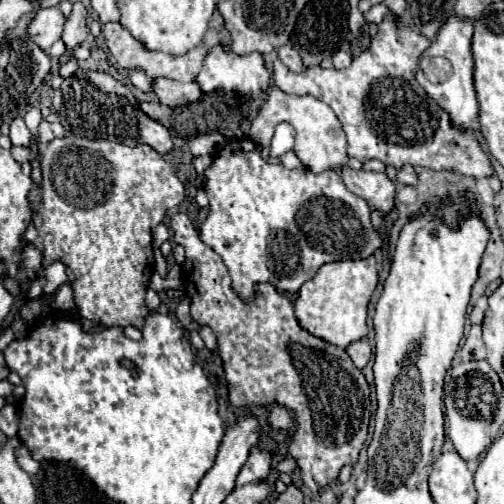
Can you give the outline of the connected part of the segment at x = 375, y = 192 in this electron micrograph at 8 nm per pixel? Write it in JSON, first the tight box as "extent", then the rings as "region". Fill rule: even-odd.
{"extent":[342,167,396,213],"region":[[[342,167],[342,179],[344,185],[364,197],[370,207],[376,207],[384,213],[388,213],[394,207],[394,195],[396,195],[396,183],[388,179],[386,173],[376,173],[376,171],[356,171],[350,167]]]}

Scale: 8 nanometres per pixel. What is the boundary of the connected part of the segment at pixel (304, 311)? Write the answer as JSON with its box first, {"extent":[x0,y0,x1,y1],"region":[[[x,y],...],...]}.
{"extent":[294,257,378,347],"region":[[[368,257],[362,261],[335,261],[322,265],[314,279],[306,281],[298,291],[294,313],[300,327],[338,347],[348,347],[352,341],[364,339],[368,335],[366,307],[378,283],[376,266],[375,257]]]}

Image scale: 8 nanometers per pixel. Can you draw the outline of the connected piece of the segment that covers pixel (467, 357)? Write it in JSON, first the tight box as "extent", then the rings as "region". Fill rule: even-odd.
{"extent":[460,325,486,361],"region":[[[472,325],[464,347],[460,351],[462,361],[472,361],[472,359],[486,359],[486,349],[484,349],[484,341],[482,341],[482,327]]]}

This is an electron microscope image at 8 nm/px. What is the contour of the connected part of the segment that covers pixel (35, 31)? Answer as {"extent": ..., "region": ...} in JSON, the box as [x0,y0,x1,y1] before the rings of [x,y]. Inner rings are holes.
{"extent":[28,7,66,51],"region":[[[58,7],[40,9],[36,13],[36,17],[32,19],[28,33],[36,41],[38,47],[48,51],[52,47],[52,43],[62,37],[64,23],[66,23],[66,17],[62,15],[62,11]]]}

